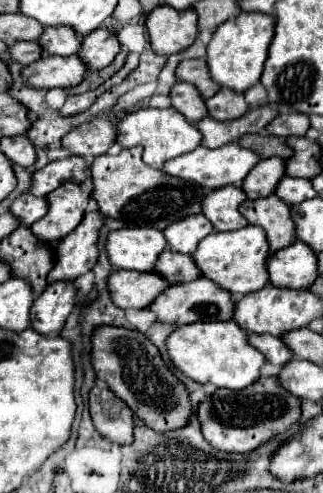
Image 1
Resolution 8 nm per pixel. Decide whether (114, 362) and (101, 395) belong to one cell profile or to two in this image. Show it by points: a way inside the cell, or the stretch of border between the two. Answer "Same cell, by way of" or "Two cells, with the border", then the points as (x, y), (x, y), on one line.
Two cells, with the border (98, 381), (107, 384), (109, 389), (119, 399), (122, 399), (129, 405), (136, 415), (137, 423)

